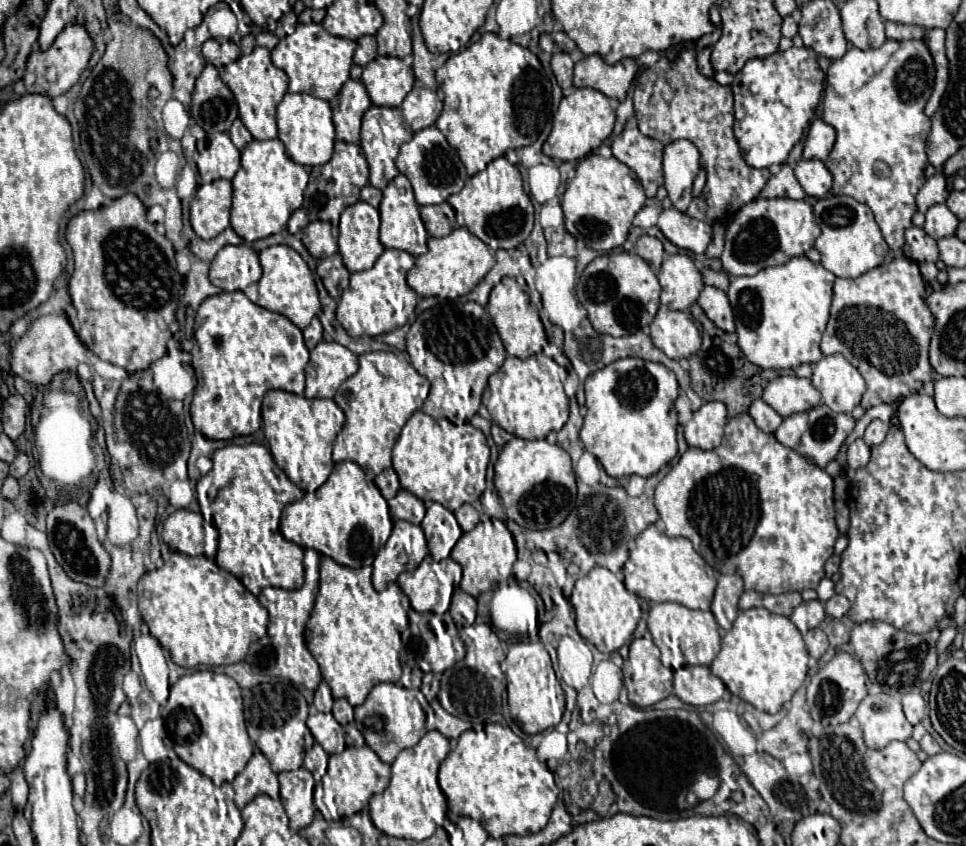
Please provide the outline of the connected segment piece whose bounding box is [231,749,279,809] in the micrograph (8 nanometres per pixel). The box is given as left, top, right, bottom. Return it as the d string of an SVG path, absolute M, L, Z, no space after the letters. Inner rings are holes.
M255 749L253 757L245 765L245 769L233 779L235 789L235 805L243 809L253 797L265 793L271 799L279 799L279 783L277 775L271 771L267 757Z

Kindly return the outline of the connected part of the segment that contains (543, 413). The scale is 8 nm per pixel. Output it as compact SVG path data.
M541 353L529 359L507 357L501 369L489 377L487 389L483 391L483 405L491 413L493 423L521 439L545 439L549 431L559 431L569 419L561 367Z

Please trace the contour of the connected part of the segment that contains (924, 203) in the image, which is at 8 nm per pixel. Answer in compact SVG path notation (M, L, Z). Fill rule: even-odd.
M935 173L931 179L925 181L925 185L919 189L915 203L921 213L925 213L931 205L943 203L947 199L947 189L945 189L945 175Z

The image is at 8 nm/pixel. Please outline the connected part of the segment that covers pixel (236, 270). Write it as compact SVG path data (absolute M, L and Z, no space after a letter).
M225 245L211 261L209 279L223 291L245 291L261 279L259 257L249 245Z

